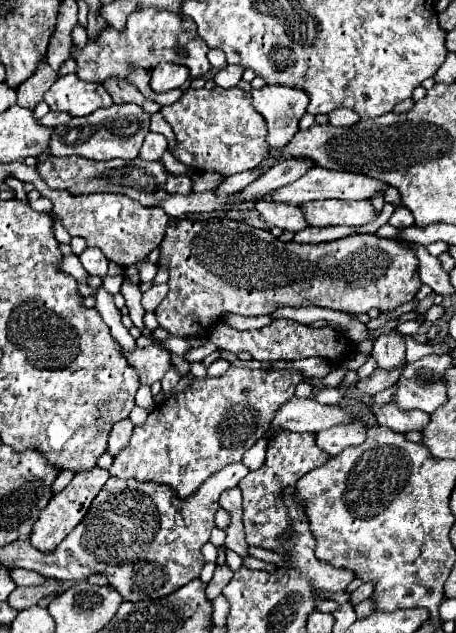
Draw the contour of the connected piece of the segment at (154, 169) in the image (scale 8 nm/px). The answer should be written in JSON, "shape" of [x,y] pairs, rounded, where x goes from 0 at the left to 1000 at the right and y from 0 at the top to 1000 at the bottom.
{"shape":[[[107,243],[94,256],[81,259],[81,272],[94,288],[103,288],[116,300],[151,300],[156,306],[204,306],[204,303],[257,303],[274,306],[314,325],[344,325],[362,316],[366,303],[357,297],[362,291],[362,262],[353,256],[318,256],[309,250],[292,250],[283,256],[274,253],[239,253],[239,256],[213,256],[213,253],[186,253],[178,246],[116,246]]]}

